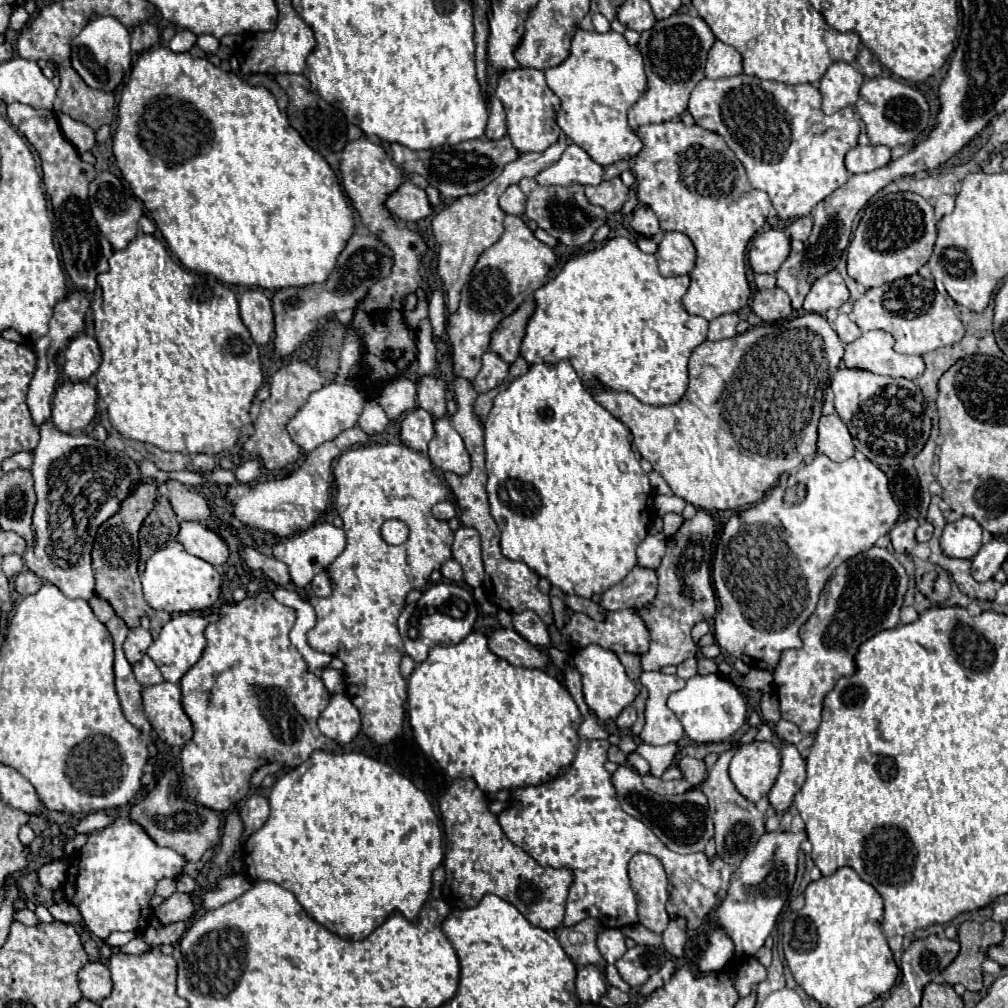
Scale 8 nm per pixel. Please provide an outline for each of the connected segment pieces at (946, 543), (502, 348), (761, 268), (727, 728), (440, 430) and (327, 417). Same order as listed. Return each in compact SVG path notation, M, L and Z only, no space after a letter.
M962 517L956 523L946 523L940 547L948 557L972 559L982 545L982 527L972 517Z
M526 299L512 315L504 317L504 321L500 321L496 331L492 333L490 349L498 353L506 363L514 363L514 359L518 357L520 343L526 333L526 323L534 311L536 311L536 301Z
M780 229L762 231L754 237L748 261L754 273L776 273L790 253L790 239Z
M720 673L708 675L694 675L686 681L686 687L672 693L667 706L676 713L682 721L686 735L696 743L710 743L710 741L724 741L732 737L746 721L746 703L740 691L732 681L722 677Z
M436 419L434 429L434 437L428 443L428 455L434 467L456 475L466 475L470 471L470 455L458 431L448 419Z
M328 383L324 385L320 391L314 391L306 405L288 421L288 435L290 439L302 447L302 451L312 451L318 445L332 441L334 437L338 437L344 429L350 429L352 425L356 425L362 409L366 405L366 395L360 387L356 385L340 385L340 383Z

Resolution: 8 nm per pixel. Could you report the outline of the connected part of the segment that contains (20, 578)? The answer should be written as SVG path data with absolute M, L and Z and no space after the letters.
M22 571L22 573L18 573L14 577L14 589L20 595L32 595L32 593L36 593L42 587L42 583L44 581L40 577L36 577L32 571Z

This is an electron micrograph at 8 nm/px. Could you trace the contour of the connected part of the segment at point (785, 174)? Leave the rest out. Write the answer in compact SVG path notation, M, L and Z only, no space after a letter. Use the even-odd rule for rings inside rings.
M736 75L716 81L702 79L690 95L688 113L694 117L696 125L724 137L726 145L742 161L752 187L766 191L774 209L778 211L778 217L788 221L810 215L810 211L834 189L844 185L850 175L844 165L844 155L858 143L858 117L852 107L844 107L828 117L822 113L820 101L822 95L814 85L784 85L776 81L762 81L750 75Z

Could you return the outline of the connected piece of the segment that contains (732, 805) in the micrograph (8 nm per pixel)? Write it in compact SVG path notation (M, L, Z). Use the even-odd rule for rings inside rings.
M730 747L728 751L724 751L718 761L714 763L714 767L710 767L708 771L708 779L704 781L704 785L698 785L698 789L708 797L710 803L710 815L716 827L714 833L714 841L716 841L716 855L730 865L740 865L740 861L746 857L746 853L756 845L756 841L764 835L764 813L760 813L754 803L750 803L746 797L742 797L734 783L730 781L728 775L728 763L732 759L732 755L736 753L738 747Z

